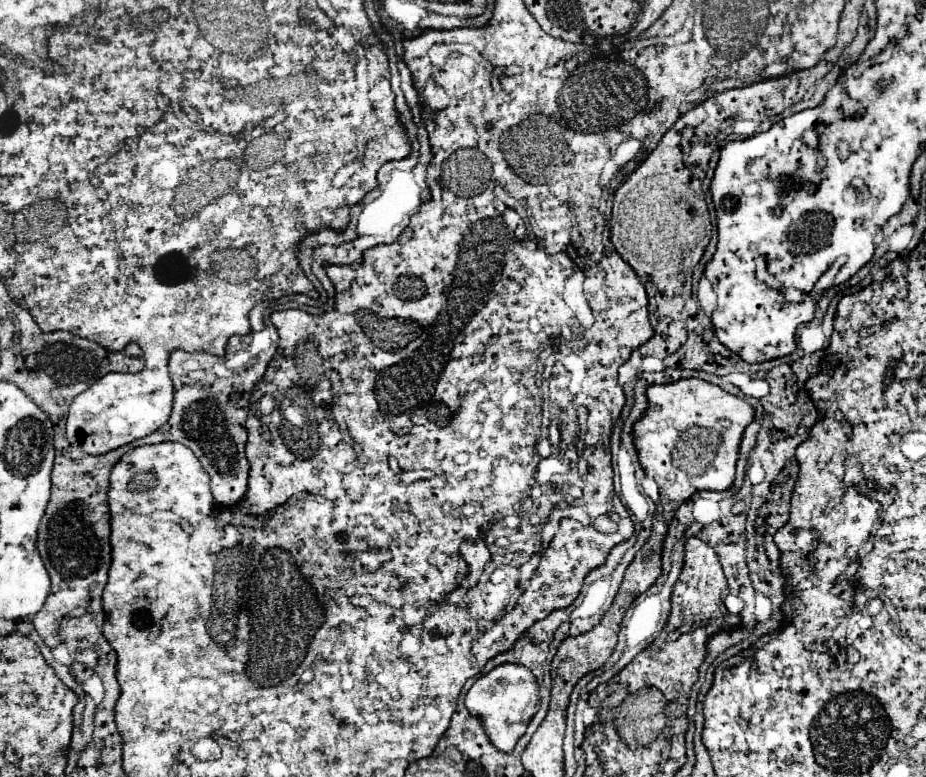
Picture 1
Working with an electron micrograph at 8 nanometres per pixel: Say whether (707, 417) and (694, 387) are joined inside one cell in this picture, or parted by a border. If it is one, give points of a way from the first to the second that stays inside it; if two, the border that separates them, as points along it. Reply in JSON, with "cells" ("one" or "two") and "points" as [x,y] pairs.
{"cells":"one","points":[[702,401]]}

